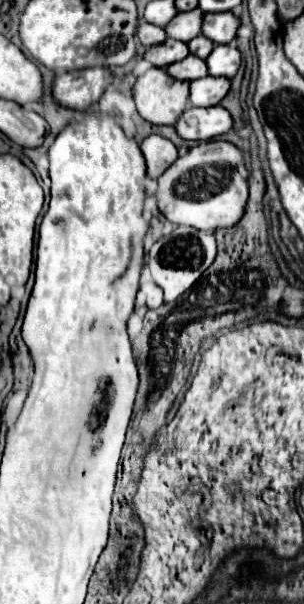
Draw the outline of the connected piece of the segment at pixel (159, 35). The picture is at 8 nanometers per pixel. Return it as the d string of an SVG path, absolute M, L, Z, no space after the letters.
M148 22L140 24L136 36L138 36L138 40L142 42L144 48L150 48L150 46L160 44L160 42L166 40L166 32L160 26L154 26L154 24L148 24Z

